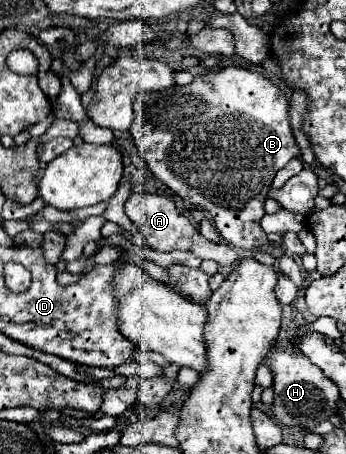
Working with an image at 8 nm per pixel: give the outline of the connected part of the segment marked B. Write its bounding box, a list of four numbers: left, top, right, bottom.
[129,67,299,257]

